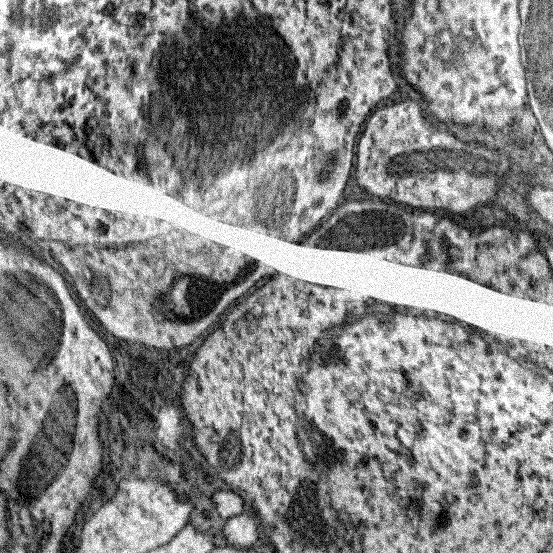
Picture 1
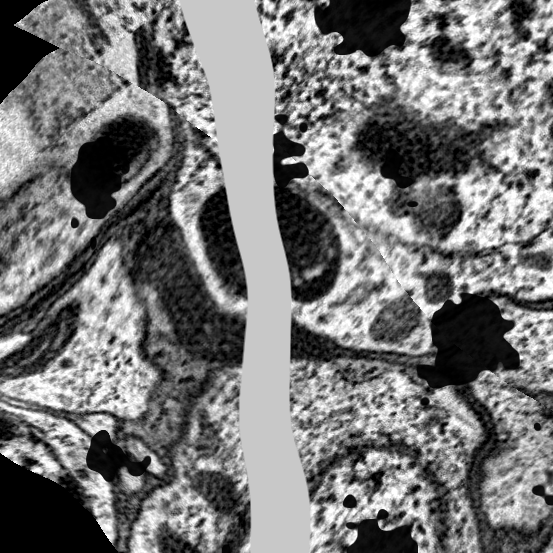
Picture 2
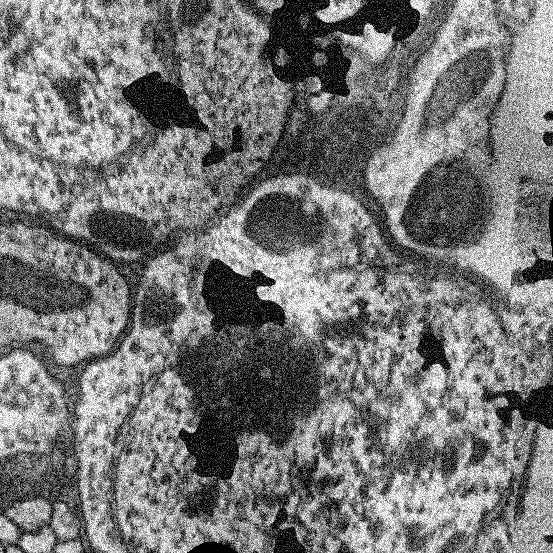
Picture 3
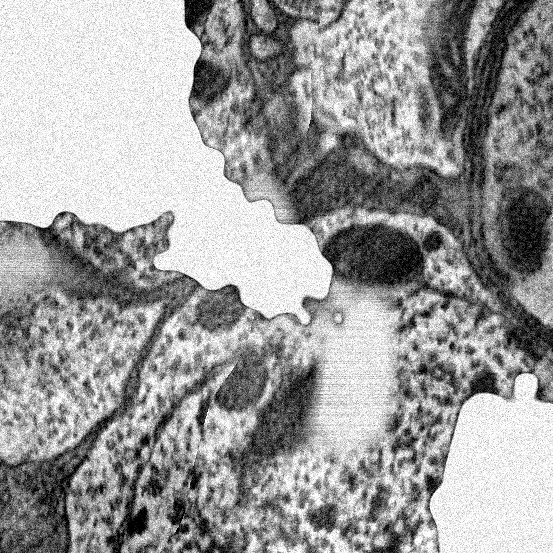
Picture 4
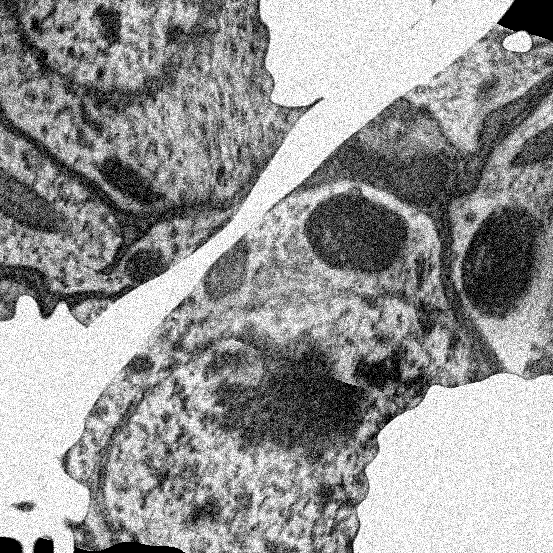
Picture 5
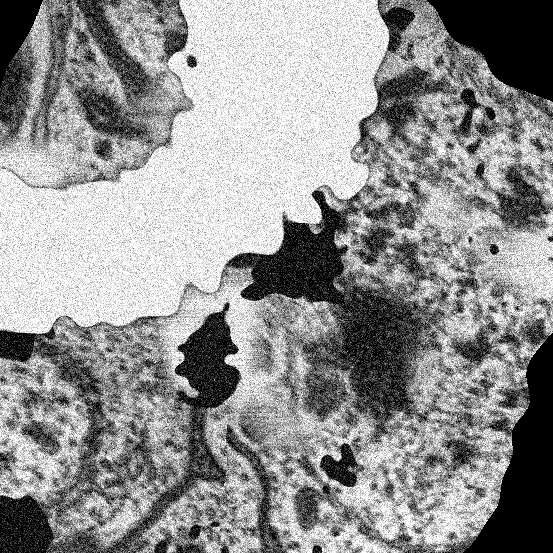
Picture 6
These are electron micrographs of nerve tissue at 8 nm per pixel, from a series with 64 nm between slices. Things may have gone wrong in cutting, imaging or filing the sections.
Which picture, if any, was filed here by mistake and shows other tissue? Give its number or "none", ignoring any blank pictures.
none

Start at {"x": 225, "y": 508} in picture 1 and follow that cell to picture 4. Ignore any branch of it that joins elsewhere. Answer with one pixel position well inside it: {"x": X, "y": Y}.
{"x": 261, "y": 46}

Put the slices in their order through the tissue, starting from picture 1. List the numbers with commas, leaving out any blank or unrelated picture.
1, 3, 5, 6, 2, 4

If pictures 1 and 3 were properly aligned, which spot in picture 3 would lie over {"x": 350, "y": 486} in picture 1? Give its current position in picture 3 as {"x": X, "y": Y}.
{"x": 149, "y": 1}

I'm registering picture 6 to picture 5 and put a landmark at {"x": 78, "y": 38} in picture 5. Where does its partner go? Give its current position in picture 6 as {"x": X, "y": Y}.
{"x": 48, "y": 471}

